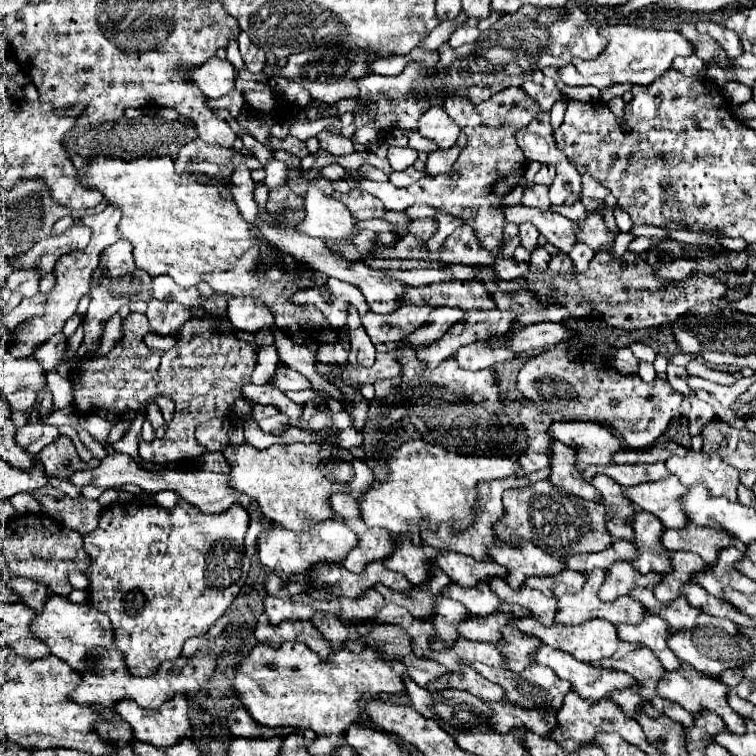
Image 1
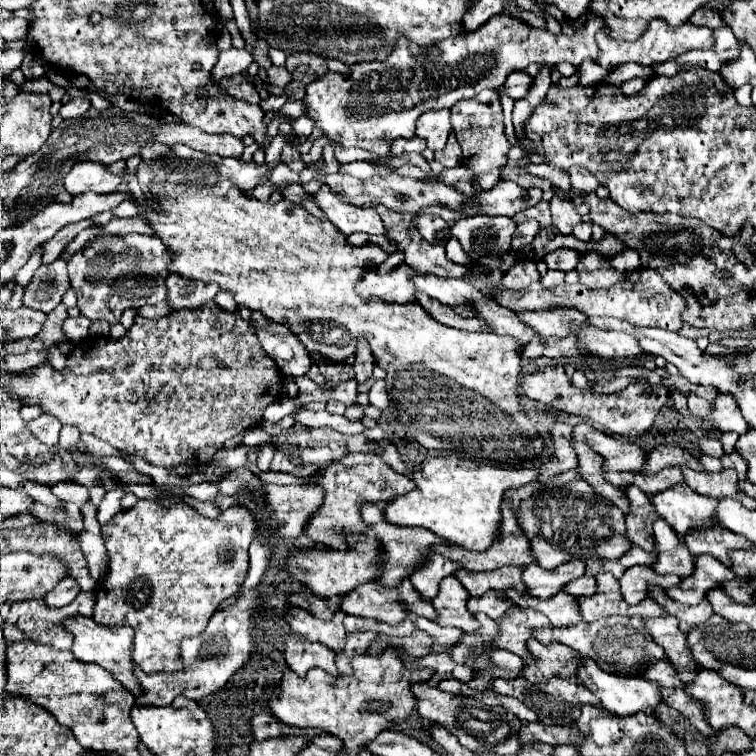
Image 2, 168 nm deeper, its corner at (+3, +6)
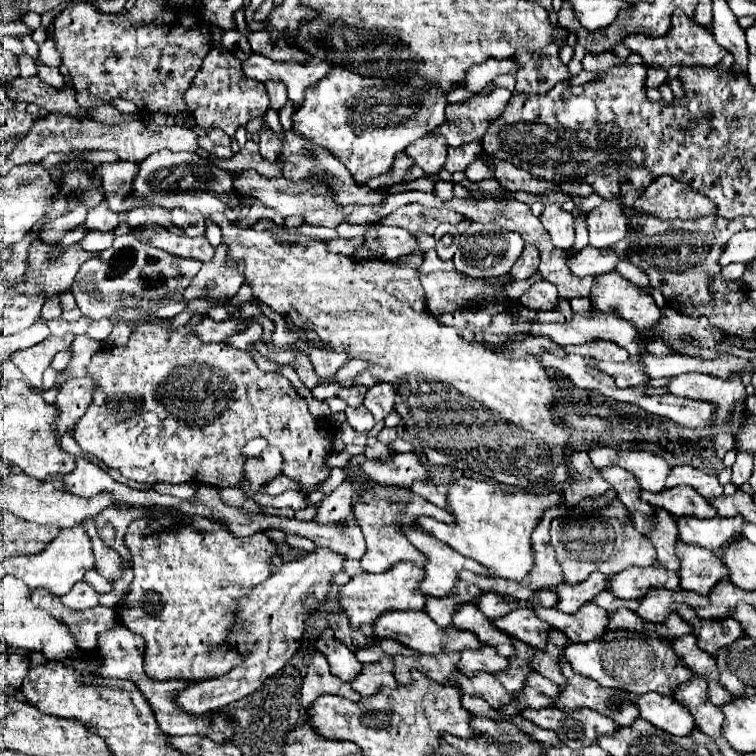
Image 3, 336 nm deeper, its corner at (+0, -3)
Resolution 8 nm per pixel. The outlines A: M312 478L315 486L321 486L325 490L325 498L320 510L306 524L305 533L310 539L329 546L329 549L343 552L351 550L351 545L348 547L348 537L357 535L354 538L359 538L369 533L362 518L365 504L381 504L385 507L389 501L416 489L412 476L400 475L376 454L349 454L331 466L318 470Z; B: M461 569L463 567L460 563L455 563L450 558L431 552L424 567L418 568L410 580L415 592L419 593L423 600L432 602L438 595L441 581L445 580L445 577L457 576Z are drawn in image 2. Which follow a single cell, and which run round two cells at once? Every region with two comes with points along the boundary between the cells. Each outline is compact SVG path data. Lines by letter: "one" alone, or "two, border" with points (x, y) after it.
A: one
B: one

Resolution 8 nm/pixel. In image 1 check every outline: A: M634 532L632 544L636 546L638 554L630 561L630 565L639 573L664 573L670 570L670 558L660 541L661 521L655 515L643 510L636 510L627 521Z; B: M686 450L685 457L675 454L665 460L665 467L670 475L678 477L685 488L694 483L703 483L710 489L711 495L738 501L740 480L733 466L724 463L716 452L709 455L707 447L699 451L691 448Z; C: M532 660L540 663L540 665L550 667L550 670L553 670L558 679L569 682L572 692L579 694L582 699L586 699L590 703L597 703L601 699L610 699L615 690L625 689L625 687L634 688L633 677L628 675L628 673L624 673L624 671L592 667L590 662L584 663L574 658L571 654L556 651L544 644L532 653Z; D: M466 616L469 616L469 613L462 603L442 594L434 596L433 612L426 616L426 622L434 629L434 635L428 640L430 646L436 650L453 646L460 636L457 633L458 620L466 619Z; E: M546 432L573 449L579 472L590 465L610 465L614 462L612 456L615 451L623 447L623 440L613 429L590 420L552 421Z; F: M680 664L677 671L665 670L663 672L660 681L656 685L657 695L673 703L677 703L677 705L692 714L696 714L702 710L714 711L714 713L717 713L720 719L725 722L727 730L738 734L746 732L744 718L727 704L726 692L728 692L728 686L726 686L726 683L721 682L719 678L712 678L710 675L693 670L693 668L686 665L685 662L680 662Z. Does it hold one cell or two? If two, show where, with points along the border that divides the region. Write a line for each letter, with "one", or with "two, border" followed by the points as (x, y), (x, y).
A: one
B: one
C: one
D: one
E: one
F: one

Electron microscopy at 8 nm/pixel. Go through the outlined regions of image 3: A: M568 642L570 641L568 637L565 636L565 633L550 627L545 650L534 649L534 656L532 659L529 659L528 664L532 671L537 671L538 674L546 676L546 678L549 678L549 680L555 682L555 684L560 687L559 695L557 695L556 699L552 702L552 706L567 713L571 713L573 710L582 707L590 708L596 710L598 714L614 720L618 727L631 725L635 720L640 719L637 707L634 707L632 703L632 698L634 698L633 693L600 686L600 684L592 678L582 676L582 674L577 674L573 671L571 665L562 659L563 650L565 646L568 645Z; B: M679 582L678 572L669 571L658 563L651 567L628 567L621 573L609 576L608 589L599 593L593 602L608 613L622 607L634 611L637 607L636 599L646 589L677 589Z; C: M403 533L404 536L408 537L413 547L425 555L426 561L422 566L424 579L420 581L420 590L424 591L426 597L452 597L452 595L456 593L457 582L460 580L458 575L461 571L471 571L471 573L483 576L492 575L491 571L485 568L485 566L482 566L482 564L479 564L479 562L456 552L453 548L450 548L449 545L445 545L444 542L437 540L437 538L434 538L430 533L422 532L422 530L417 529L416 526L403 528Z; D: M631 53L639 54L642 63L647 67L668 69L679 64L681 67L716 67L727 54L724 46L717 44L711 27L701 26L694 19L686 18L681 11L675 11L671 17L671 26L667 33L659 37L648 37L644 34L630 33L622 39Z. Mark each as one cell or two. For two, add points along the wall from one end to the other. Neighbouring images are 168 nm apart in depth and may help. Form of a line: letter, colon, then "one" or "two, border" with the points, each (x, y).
A: two, border (561, 658), (558, 664), (564, 677), (564, 683), (559, 686)
B: two, border (607, 591), (610, 591), (616, 597), (635, 599)
C: one
D: one

